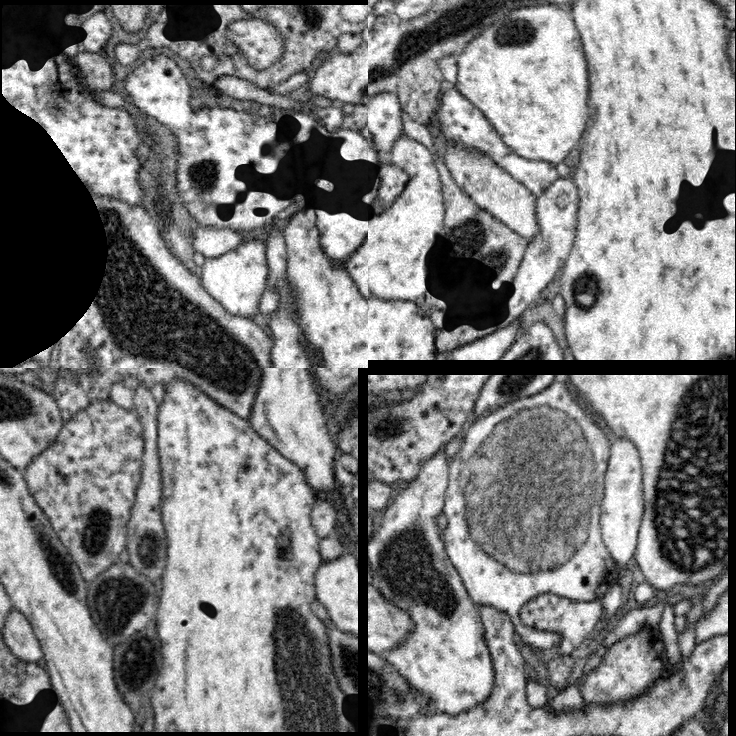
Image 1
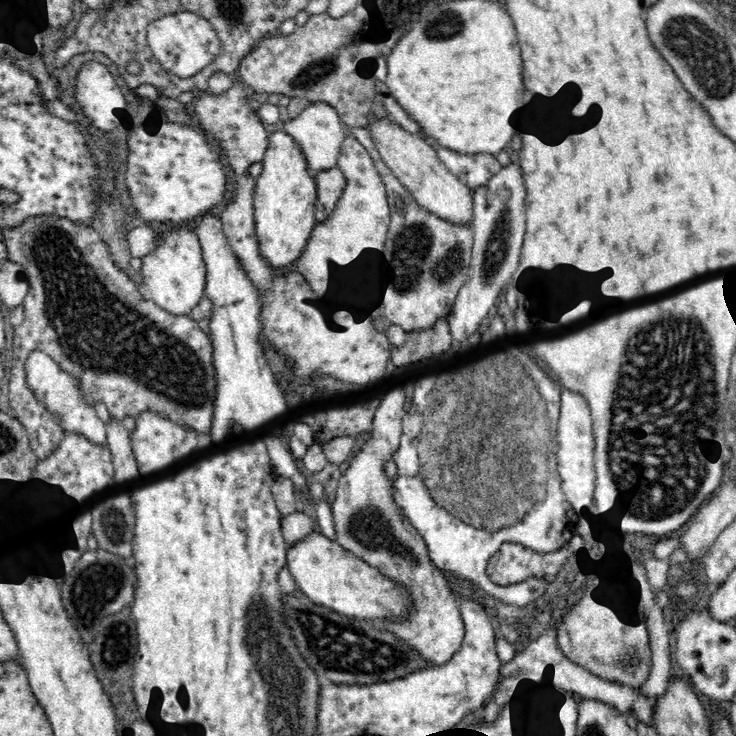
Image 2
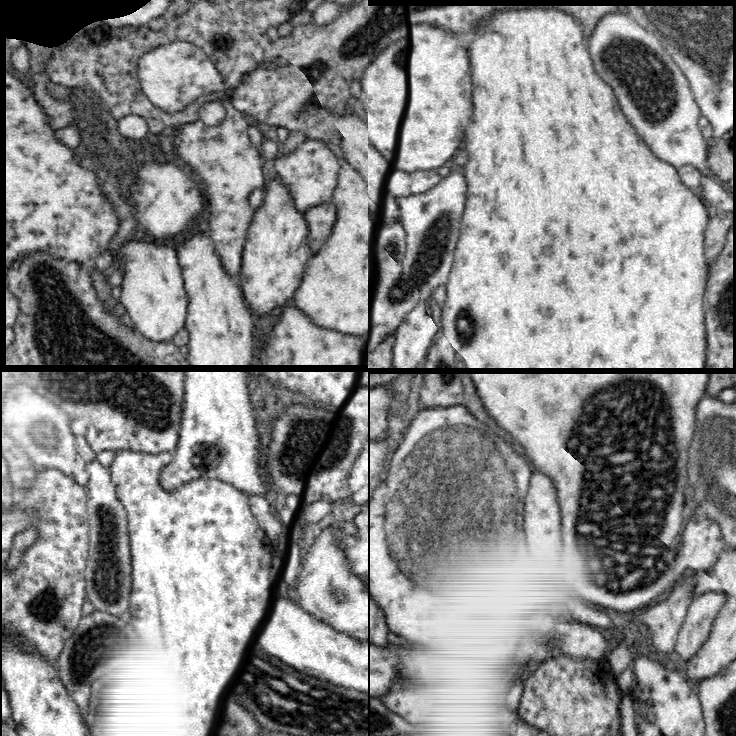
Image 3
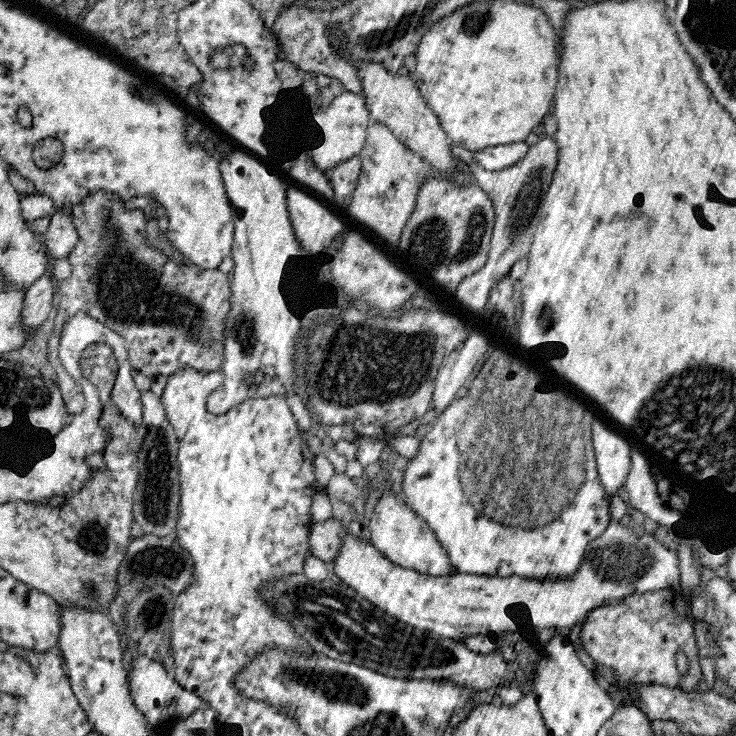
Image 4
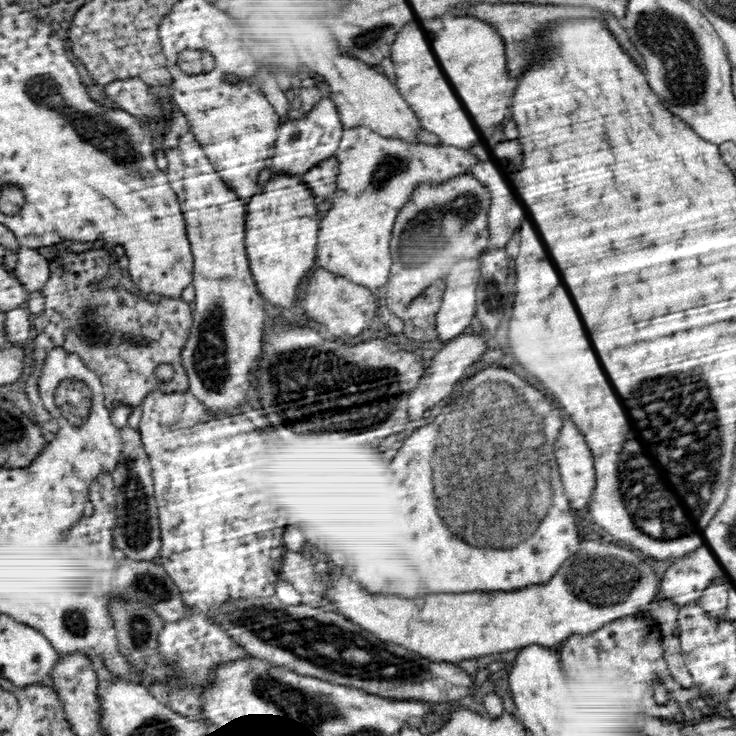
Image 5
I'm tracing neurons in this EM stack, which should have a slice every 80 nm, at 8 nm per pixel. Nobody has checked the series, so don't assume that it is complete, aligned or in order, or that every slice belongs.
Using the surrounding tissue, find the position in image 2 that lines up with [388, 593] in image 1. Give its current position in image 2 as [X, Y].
[353, 553]

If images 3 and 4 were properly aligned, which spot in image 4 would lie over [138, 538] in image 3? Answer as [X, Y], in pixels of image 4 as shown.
[185, 462]

